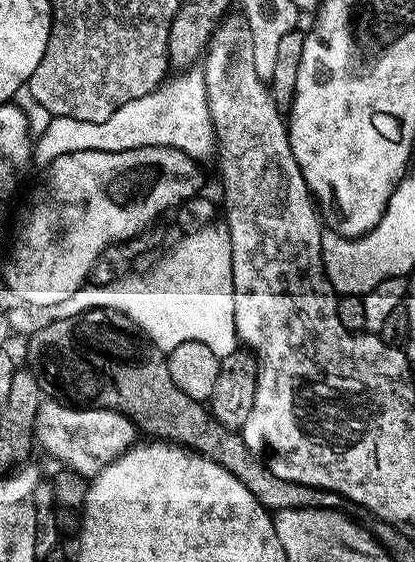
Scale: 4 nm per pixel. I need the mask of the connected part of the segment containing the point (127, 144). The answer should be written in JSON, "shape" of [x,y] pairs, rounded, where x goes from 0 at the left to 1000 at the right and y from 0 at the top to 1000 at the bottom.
{"shape":[[[455,121],[429,132],[436,132],[429,139],[410,137],[354,171],[296,185],[296,192],[287,192],[255,217],[120,208],[108,233],[87,240],[82,290],[106,299],[142,278],[193,267],[296,270],[347,260],[410,260],[477,285],[516,279],[523,238],[513,233],[508,203],[499,192],[494,133],[475,121]]]}

